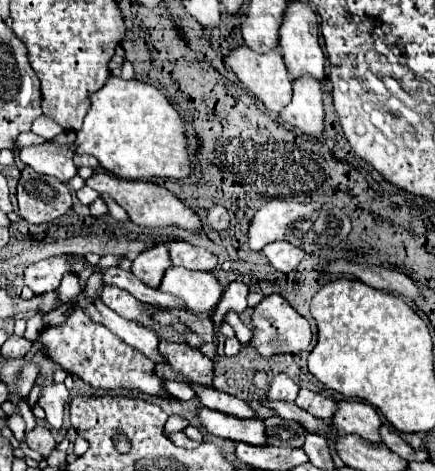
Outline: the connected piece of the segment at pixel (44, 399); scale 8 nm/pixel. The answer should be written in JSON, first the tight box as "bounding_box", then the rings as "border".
{"bounding_box":[39,383,67,429],"border":[[[53,383],[41,389],[39,407],[45,411],[47,421],[53,429],[61,429],[63,425],[65,403],[67,403],[67,387],[63,383]]]}

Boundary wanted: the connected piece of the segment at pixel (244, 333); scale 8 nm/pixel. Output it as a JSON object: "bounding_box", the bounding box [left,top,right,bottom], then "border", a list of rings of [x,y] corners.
{"bounding_box":[226,311,253,345],"border":[[[230,311],[227,314],[226,323],[234,328],[236,332],[236,337],[237,339],[239,339],[239,343],[241,343],[241,345],[247,345],[247,343],[251,343],[251,339],[253,339],[253,333],[251,329],[249,329],[242,323],[239,317],[237,317],[237,323],[229,323],[229,315],[233,315],[233,313],[236,312]]]}

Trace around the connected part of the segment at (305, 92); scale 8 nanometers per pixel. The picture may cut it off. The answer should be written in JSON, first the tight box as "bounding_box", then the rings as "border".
{"bounding_box":[281,75,323,137],"border":[[[303,75],[299,79],[293,79],[293,99],[287,107],[281,109],[281,119],[293,127],[299,127],[303,133],[319,137],[323,131],[323,103],[321,103],[321,85],[315,77]]]}

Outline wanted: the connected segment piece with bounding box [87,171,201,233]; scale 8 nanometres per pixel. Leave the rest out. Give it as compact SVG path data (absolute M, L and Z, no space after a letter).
M95 173L93 177L87 179L87 185L91 189L95 189L99 195L111 195L129 215L131 221L143 225L143 227L167 227L167 225L179 225L183 229L189 231L199 231L201 233L201 221L195 215L193 209L189 209L185 203L181 203L181 199L177 199L171 191L167 191L161 185L155 185L151 181L127 181L127 179L119 179L113 177L109 173Z

